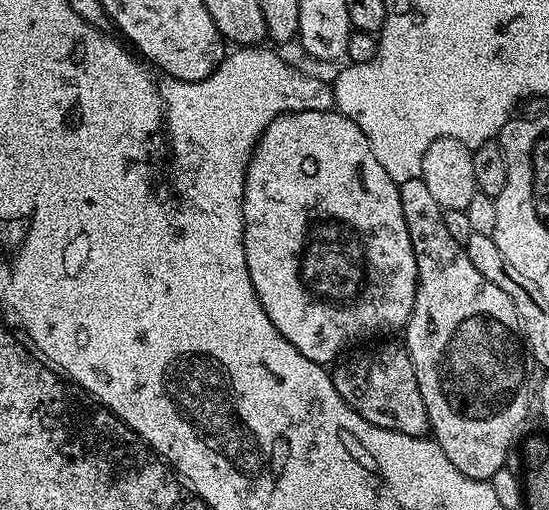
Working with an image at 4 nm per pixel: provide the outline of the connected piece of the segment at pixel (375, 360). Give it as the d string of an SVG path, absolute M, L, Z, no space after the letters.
M396 342L368 350L349 362L337 361L331 371L332 383L338 388L338 396L342 396L358 416L370 420L370 424L390 432L423 438L429 433L426 404L422 404L422 392L418 388L418 376L408 355L408 347Z

